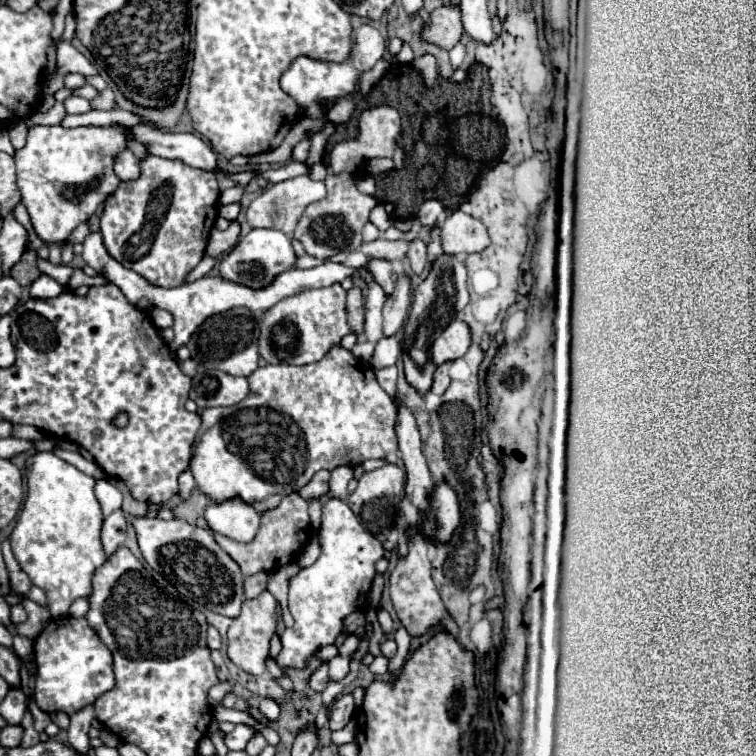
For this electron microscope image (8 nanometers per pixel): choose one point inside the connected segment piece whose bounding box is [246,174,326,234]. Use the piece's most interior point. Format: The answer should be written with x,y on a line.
280,205

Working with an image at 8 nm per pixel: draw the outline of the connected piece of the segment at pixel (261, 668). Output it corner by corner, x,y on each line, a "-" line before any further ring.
268,590
252,600
244,600
240,616
234,618
228,628
228,658
250,674
264,674
270,640
276,634
276,626
278,626
278,602

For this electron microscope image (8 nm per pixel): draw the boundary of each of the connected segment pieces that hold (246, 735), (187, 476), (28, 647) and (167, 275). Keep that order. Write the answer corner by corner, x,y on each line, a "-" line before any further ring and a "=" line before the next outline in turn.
236,724
236,728
224,736
224,744
228,746
228,750
244,750
248,740
252,738
254,728
244,726
244,724
=
184,472
184,474
180,474
180,492
178,492
178,496
180,496
182,500
188,500
194,488
196,488
194,476
192,476
190,472
=
14,636
14,650
20,658
26,658
34,650
34,640
26,636
=
148,156
140,162
140,178
132,182
120,182
118,190
106,198
106,206
102,212
100,228
104,236
104,246
108,254
118,260
122,266
138,272
146,280
170,288
180,286
186,274
202,260
208,234
218,218
218,182
214,172
194,170
180,160
166,160
158,156

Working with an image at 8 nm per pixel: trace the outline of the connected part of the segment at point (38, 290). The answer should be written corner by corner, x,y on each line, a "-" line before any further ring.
42,274
32,284
32,298
52,298
52,296
58,296
60,292
64,292
64,286
46,274

